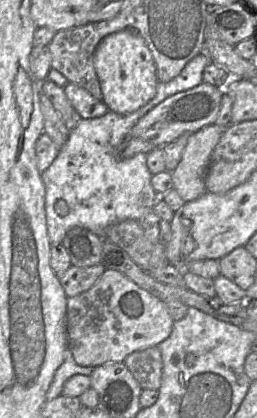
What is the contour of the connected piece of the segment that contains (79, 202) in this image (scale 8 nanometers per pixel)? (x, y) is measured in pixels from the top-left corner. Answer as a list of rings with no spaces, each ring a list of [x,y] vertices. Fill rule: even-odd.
[[[202,51],[183,68],[181,73],[169,82],[159,82],[157,92],[153,99],[138,110],[121,115],[108,111],[98,118],[82,118],[79,123],[70,130],[69,137],[61,147],[53,163],[41,174],[45,186],[45,212],[48,237],[51,244],[61,243],[67,231],[75,226],[84,227],[95,234],[104,237],[105,229],[114,223],[128,219],[140,221],[153,209],[158,198],[151,185],[152,173],[147,167],[147,154],[138,153],[127,160],[117,159],[117,148],[129,136],[132,128],[147,112],[160,102],[178,92],[194,88],[203,82],[203,71],[210,63],[210,58],[205,51]],[[64,199],[69,205],[69,213],[66,216],[59,216],[55,211],[55,202]]]

